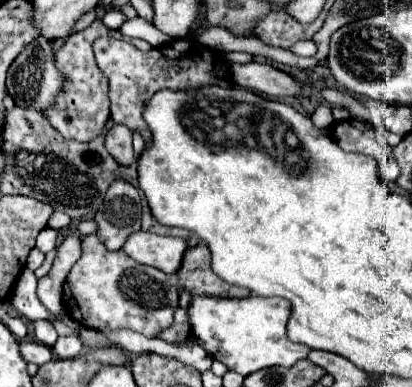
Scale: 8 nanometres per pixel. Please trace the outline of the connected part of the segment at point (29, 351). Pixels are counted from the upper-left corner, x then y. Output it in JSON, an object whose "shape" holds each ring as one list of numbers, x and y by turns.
{"shape":[[20,342,20,350,22,350,22,358,26,358,26,362,38,364,38,366,52,360,52,350,38,342]]}

